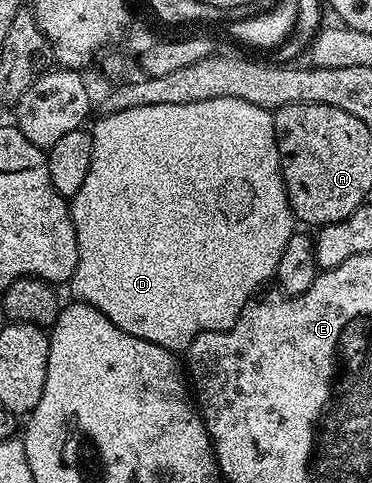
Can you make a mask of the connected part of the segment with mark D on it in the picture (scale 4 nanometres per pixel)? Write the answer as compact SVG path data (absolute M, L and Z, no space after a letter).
M211 98L179 106L135 106L132 110L104 114L100 119L101 121L91 128L93 145L87 179L71 197L73 225L79 250L75 274L71 281L73 292L77 295L74 297L80 303L95 306L95 310L107 314L107 318L111 318L111 322L115 322L119 330L127 330L127 334L135 334L135 338L155 342L168 352L184 353L189 343L200 332L222 332L235 326L243 306L247 306L247 302L258 295L257 287L264 280L272 281L276 277L279 258L295 231L295 217L289 205L281 173L273 112L251 102L243 102L243 98Z

